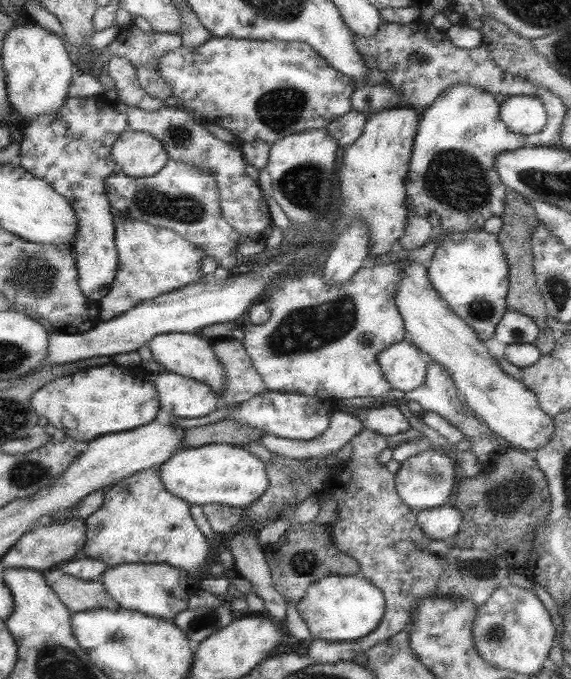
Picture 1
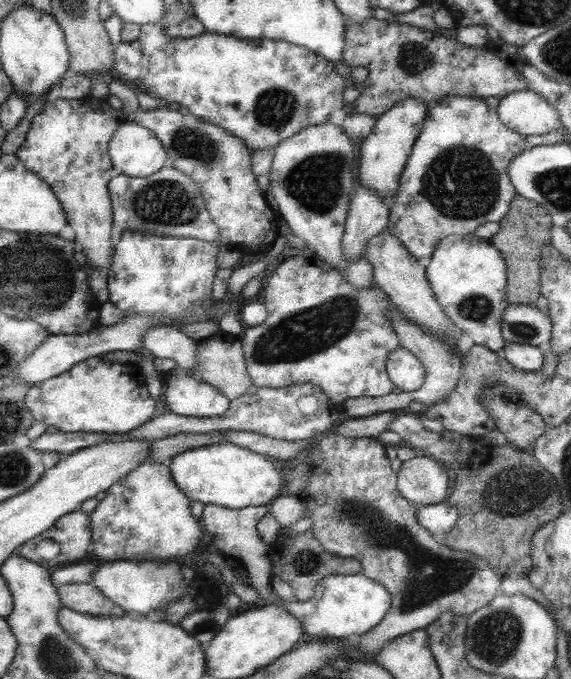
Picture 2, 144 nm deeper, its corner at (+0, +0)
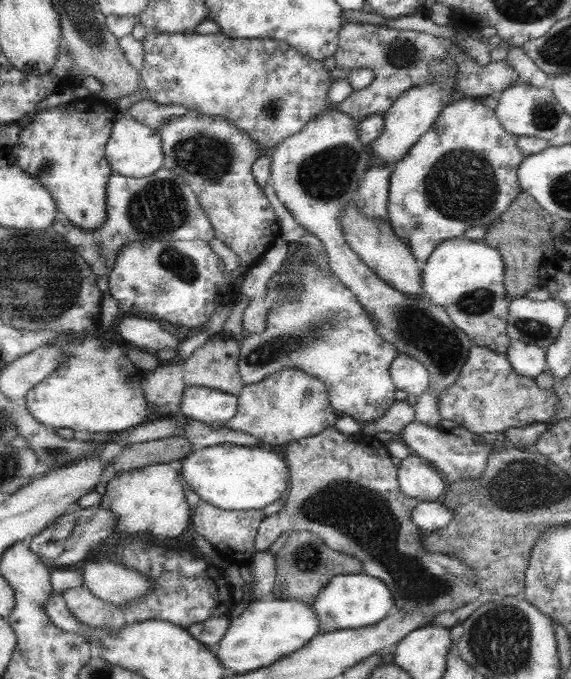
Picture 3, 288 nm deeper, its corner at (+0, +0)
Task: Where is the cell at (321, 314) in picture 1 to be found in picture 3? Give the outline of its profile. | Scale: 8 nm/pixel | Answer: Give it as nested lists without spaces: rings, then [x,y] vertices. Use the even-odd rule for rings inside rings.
[[[315,264],[299,266],[287,276],[287,282],[285,278],[277,280],[275,290],[279,292],[279,298],[267,314],[265,330],[261,334],[249,334],[239,342],[237,372],[243,386],[255,386],[271,374],[277,374],[285,368],[295,368],[325,384],[329,404],[339,416],[351,416],[361,424],[379,420],[385,414],[385,410],[389,410],[389,406],[395,404],[393,392],[397,388],[391,382],[389,366],[399,356],[399,352],[389,342],[381,340],[377,328],[373,328],[373,320],[355,300],[353,292],[347,290],[331,274],[323,274]]]

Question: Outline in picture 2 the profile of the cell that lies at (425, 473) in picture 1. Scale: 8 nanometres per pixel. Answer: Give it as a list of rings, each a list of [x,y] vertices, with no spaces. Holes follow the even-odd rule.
[[[415,456],[397,470],[397,492],[417,506],[441,504],[453,486],[453,474],[437,460]]]

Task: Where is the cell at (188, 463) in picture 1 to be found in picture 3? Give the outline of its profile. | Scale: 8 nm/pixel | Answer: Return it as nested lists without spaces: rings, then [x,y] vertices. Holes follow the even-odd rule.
[[[207,446],[195,450],[181,460],[179,476],[201,502],[217,506],[219,510],[263,510],[279,500],[291,478],[285,458],[257,446]]]

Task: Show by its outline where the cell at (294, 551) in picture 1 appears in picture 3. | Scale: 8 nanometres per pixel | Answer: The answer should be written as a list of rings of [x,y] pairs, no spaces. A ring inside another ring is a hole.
[[[289,532],[283,546],[275,554],[275,586],[271,598],[275,600],[297,600],[311,606],[317,594],[327,586],[327,582],[341,574],[363,574],[361,564],[355,558],[343,556],[329,550],[321,540],[309,532]]]

